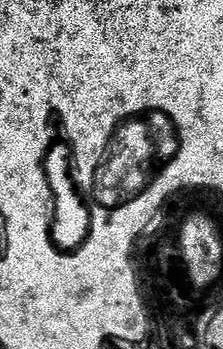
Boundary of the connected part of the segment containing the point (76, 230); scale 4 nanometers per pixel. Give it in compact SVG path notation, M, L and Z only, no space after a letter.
M136 108L136 112L124 112L112 128L108 128L108 136L104 136L104 148L96 152L96 168L92 168L92 180L88 180L88 192L84 192L84 220L68 220L68 216L60 216L60 220L52 220L52 228L60 228L60 232L48 232L48 244L56 248L56 256L76 256L76 252L84 252L88 248L88 240L92 240L92 212L100 208L108 220L120 212L120 208L128 208L128 204L136 204L144 192L152 192L152 184L176 164L176 156L184 152L184 132L180 132L180 124L176 124L176 116L172 112L164 112L164 108Z

